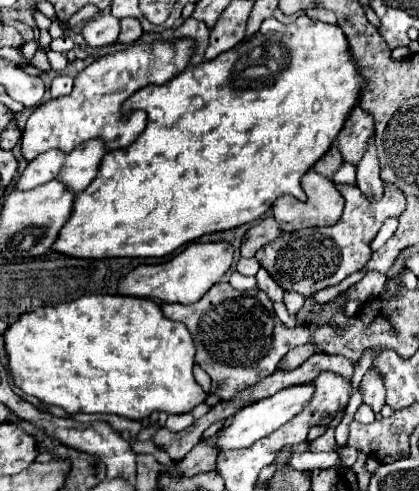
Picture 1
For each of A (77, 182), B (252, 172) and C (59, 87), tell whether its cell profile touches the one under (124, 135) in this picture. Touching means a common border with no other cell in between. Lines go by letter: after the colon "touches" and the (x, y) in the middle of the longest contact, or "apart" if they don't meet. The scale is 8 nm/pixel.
A: touches (90, 139)
B: touches (143, 109)
C: touches (67, 94)

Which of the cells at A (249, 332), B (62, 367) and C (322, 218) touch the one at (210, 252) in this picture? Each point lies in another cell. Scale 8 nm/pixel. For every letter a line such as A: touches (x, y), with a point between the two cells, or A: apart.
A: touches (194, 301)
B: touches (139, 296)
C: apart

